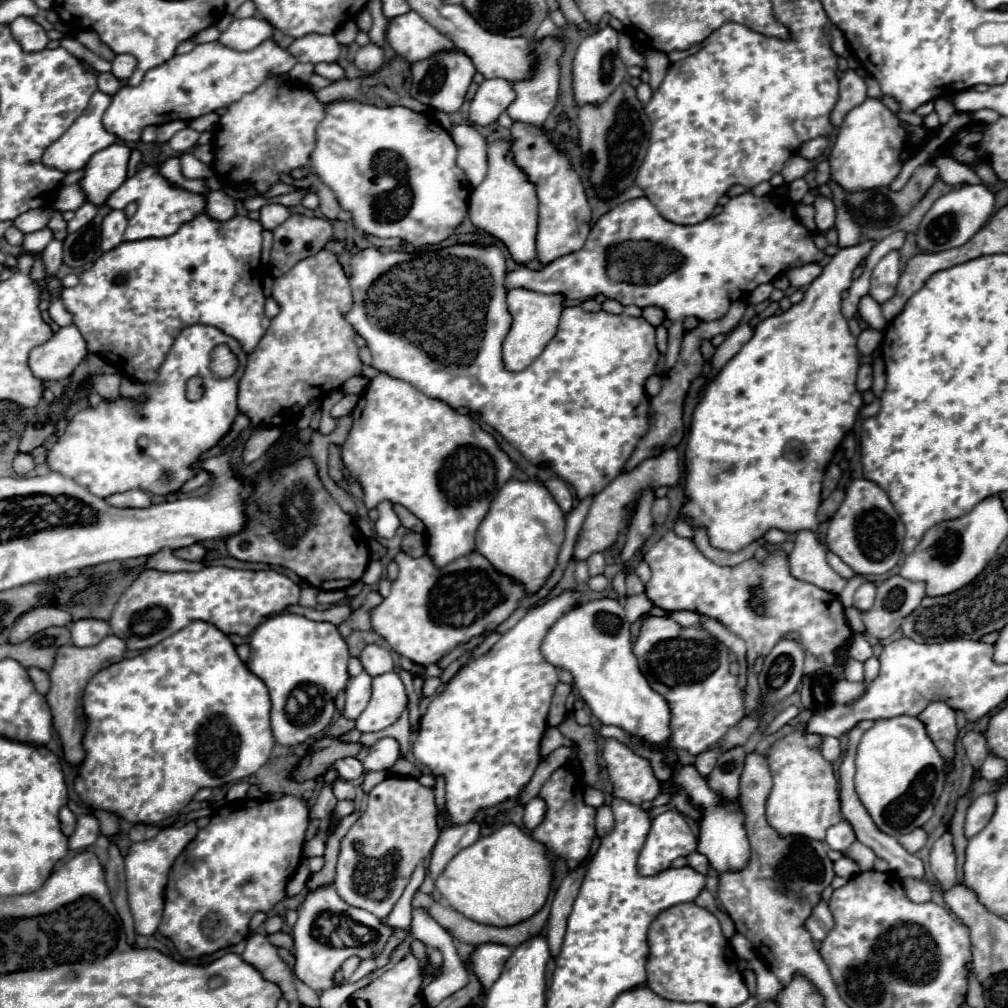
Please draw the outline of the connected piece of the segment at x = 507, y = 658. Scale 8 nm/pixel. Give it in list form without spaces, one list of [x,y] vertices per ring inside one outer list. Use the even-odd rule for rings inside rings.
[[[566,589],[562,591],[558,597],[552,597],[548,599],[544,605],[538,605],[534,609],[530,609],[518,623],[516,627],[512,627],[508,633],[504,633],[498,643],[482,657],[478,657],[476,661],[472,661],[470,665],[466,665],[464,669],[460,669],[444,687],[444,691],[432,699],[432,703],[428,705],[428,711],[426,715],[422,715],[420,719],[420,731],[418,731],[418,739],[416,743],[412,745],[412,751],[414,751],[414,757],[424,765],[428,767],[434,775],[444,775],[446,777],[446,813],[450,813],[450,817],[454,817],[454,825],[464,825],[466,821],[470,821],[478,809],[482,807],[494,807],[506,799],[516,799],[518,797],[518,791],[530,781],[536,765],[540,763],[540,755],[538,755],[538,749],[540,749],[540,739],[546,731],[546,715],[548,715],[548,709],[550,709],[550,699],[554,695],[554,687],[558,683],[558,667],[550,665],[544,657],[542,657],[542,637],[546,637],[546,629],[550,629],[550,625],[554,625],[554,621],[558,621],[558,617],[562,617],[562,613],[566,613],[566,609],[574,609],[574,605],[580,603],[580,593],[574,591],[574,589]]]

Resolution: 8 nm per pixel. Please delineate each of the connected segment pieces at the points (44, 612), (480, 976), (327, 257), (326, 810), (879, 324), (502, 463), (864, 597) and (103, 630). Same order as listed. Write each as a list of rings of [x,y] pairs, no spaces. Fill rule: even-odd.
[[[46,605],[46,607],[36,607],[30,613],[24,613],[12,627],[10,631],[10,643],[22,643],[26,639],[30,639],[34,633],[54,627],[54,625],[68,625],[72,621],[70,613],[64,609],[58,609],[54,605]]]
[[[486,943],[482,947],[478,945],[472,951],[470,965],[472,965],[472,973],[482,985],[482,993],[486,993],[492,987],[492,983],[500,977],[500,971],[510,955],[512,949],[508,945],[494,945],[494,943]]]
[[[322,249],[314,257],[296,263],[286,275],[274,281],[272,297],[280,305],[280,313],[270,321],[268,331],[260,339],[258,347],[248,355],[244,375],[238,381],[238,413],[246,415],[254,429],[276,423],[276,417],[290,407],[306,407],[310,401],[322,401],[334,389],[340,389],[350,377],[362,375],[362,361],[358,357],[356,331],[346,321],[350,305],[354,305],[350,281],[338,261],[338,257]]]
[[[326,785],[326,789],[320,791],[316,803],[309,809],[310,822],[315,819],[326,819],[326,817],[330,817],[330,813],[334,811],[334,807],[336,807],[336,797],[334,797],[334,793],[330,793],[330,791],[332,791],[332,789],[328,789],[328,785]]]
[[[870,295],[862,297],[858,311],[860,311],[860,317],[862,317],[872,329],[882,331],[882,329],[886,327],[886,323],[888,323],[888,321],[882,317],[882,309],[880,309],[880,305],[878,305]]]
[[[380,373],[372,379],[368,391],[360,397],[356,409],[352,411],[352,431],[342,445],[342,461],[350,477],[354,477],[364,489],[364,504],[368,509],[382,501],[398,503],[412,511],[428,529],[428,549],[426,555],[438,565],[446,567],[458,557],[466,557],[474,551],[474,535],[482,519],[486,517],[498,489],[512,479],[514,463],[498,447],[492,435],[482,431],[482,427],[468,415],[458,415],[444,401],[426,397],[414,385]]]
[[[864,583],[854,593],[854,607],[858,611],[866,613],[866,609],[870,609],[870,605],[874,605],[874,597],[876,597],[876,587],[872,583]]]
[[[82,619],[72,623],[70,633],[72,633],[72,643],[76,647],[90,647],[98,645],[106,635],[110,635],[110,625],[98,619]]]

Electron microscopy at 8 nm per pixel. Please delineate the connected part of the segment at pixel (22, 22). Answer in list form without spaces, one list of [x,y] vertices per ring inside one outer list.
[[[18,17],[10,25],[10,31],[12,31],[12,37],[22,45],[22,49],[26,49],[26,53],[38,53],[46,49],[49,42],[46,31],[28,17]]]

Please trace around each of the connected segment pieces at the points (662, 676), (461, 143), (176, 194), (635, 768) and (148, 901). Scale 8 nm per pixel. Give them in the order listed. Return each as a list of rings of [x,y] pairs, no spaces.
[[[670,617],[644,619],[634,643],[634,655],[652,689],[670,705],[670,749],[688,749],[690,755],[698,755],[720,741],[746,715],[744,691],[738,685],[738,677],[730,673],[728,653],[728,647],[700,627],[682,627]]]
[[[452,125],[452,139],[458,147],[458,167],[466,173],[466,179],[470,181],[470,185],[480,185],[486,177],[486,139],[478,133],[478,129],[474,125]]]
[[[150,163],[142,171],[138,171],[134,177],[126,179],[106,201],[108,207],[112,209],[124,209],[130,201],[138,203],[136,215],[128,221],[124,241],[138,241],[138,239],[148,239],[148,237],[168,237],[178,231],[178,227],[186,221],[190,221],[194,215],[204,211],[204,195],[198,193],[188,193],[182,189],[172,187],[160,173],[156,163]]]
[[[606,739],[602,757],[614,787],[614,797],[640,805],[642,801],[652,801],[660,793],[660,783],[654,779],[648,761],[634,755],[626,745],[616,739]]]
[[[192,821],[186,827],[162,829],[156,837],[130,845],[124,857],[124,869],[126,869],[128,903],[134,917],[134,929],[138,935],[154,935],[154,931],[158,929],[158,923],[162,919],[162,909],[164,909],[164,887],[168,881],[168,871],[174,859],[182,853],[182,849],[196,837],[196,833],[198,827]]]

